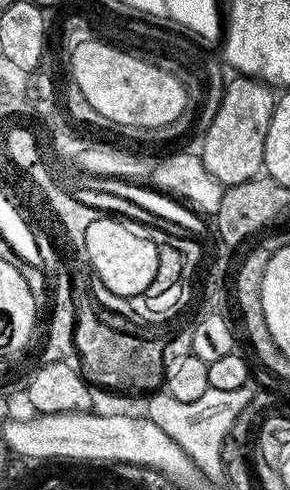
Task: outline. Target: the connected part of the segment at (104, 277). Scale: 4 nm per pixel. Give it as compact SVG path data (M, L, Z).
M100 215L86 229L85 249L82 252L87 264L94 274L95 280L100 281L116 297L139 298L147 294L150 283L156 277L159 267L160 250L155 240L135 233L124 221L115 221L112 217Z

